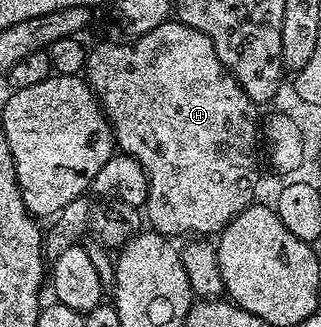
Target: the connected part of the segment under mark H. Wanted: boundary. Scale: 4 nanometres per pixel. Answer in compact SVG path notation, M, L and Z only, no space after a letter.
M166 21L149 33L144 33L143 36L121 42L123 43L101 43L94 51L92 48L85 60L83 75L89 88L101 102L101 107L109 118L109 124L113 126L113 138L120 154L130 155L135 161L139 161L139 165L145 171L149 182L149 197L145 200L143 208L144 218L152 230L166 237L174 237L173 235L216 237L240 211L247 209L254 202L255 181L259 174L259 167L257 167L257 155L259 159L258 104L253 103L251 97L247 97L247 93L237 84L233 74L223 65L223 61L219 61L219 53L215 53L215 45L211 37L199 33L199 29L191 29L186 23Z

